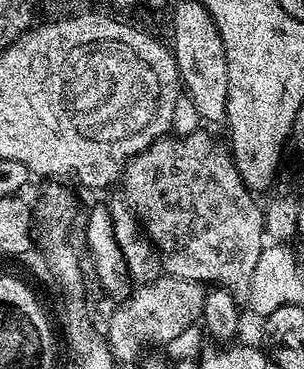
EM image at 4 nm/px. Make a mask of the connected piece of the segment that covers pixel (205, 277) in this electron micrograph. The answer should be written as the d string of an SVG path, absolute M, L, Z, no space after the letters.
M197 132L188 135L186 138L178 138L175 136L167 136L157 138L153 144L144 152L140 152L135 158L126 165L122 171L120 179L120 187L126 195L125 201L136 211L137 217L140 219L141 225L144 227L145 237L154 247L157 257L160 259L160 266L167 275L174 278L183 278L184 280L196 281L203 284L213 284L215 287L222 287L229 290L231 294L238 300L245 300L248 296L248 288L252 280L252 272L256 269L256 260L260 260L260 252L264 245L264 229L263 229L263 207L253 198L251 187L242 183L240 172L236 168L234 158L230 155L227 143L225 141L217 142L210 134Z

